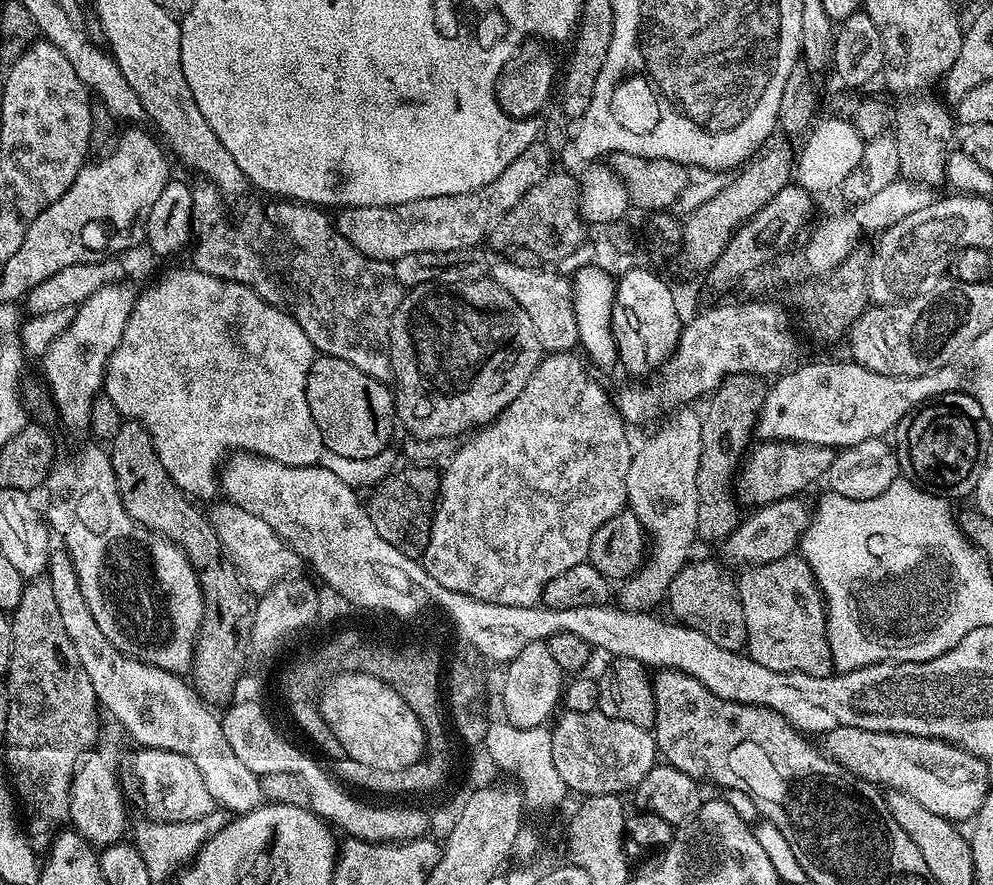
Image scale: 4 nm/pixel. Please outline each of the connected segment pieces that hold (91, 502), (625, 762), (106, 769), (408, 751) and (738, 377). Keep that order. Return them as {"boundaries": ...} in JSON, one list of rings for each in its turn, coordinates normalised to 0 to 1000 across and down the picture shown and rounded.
{"boundaries":[[[[101,506],[83,507],[78,513],[77,520],[68,520],[65,524],[63,522],[53,524],[52,534],[49,536],[46,544],[47,551],[49,558],[52,559],[52,566],[48,569],[48,579],[46,574],[47,591],[55,605],[57,601],[64,609],[62,615],[67,620],[70,632],[73,632],[78,655],[81,659],[81,670],[87,678],[87,685],[90,686],[91,694],[94,695],[95,701],[98,703],[98,710],[103,712],[103,716],[107,719],[119,736],[133,742],[134,746],[141,746],[144,750],[150,750],[151,753],[159,753],[168,759],[176,759],[178,762],[188,760],[193,753],[197,723],[201,719],[201,708],[203,707],[203,698],[205,697],[205,672],[201,666],[201,652],[197,650],[197,643],[185,629],[185,624],[179,616],[172,615],[169,609],[162,606],[159,601],[150,601],[142,592],[135,590],[135,585],[131,585],[131,581],[127,581],[127,576],[123,572],[121,559],[119,558],[112,514],[106,507],[105,511]]],[[[568,802],[563,809],[560,823],[555,824],[558,867],[569,888],[577,896],[585,895],[585,901],[635,896],[663,862],[654,824],[619,814],[603,802],[590,807]]],[[[113,816],[103,832],[103,842],[86,851],[73,878],[69,928],[85,949],[97,958],[120,953],[126,945],[127,918],[123,906],[123,893],[116,871],[130,835],[123,819]]],[[[344,760],[342,764],[336,765],[331,768],[330,772],[325,776],[325,781],[321,786],[321,798],[324,811],[332,820],[332,825],[336,827],[340,838],[347,844],[349,858],[356,860],[358,863],[364,863],[365,866],[373,866],[377,870],[389,870],[390,872],[409,870],[411,866],[417,866],[427,859],[429,853],[429,842],[428,842],[428,831],[425,818],[422,816],[421,811],[418,810],[417,803],[413,802],[413,798],[409,795],[402,788],[400,783],[397,782],[387,769],[383,769],[379,765],[374,765],[373,762],[369,760]]],[[[755,420],[732,425],[722,436],[720,443],[716,444],[715,451],[712,453],[712,455],[714,454],[713,462],[707,466],[705,476],[707,481],[707,518],[703,522],[703,540],[701,541],[703,545],[703,599],[701,603],[706,611],[728,611],[729,607],[735,605],[745,592],[747,574],[739,559],[739,544],[741,534],[745,532],[749,516],[753,514],[755,503],[758,501],[761,473],[765,471],[765,464],[771,454],[773,441],[774,435],[766,426],[759,425]]]]}

